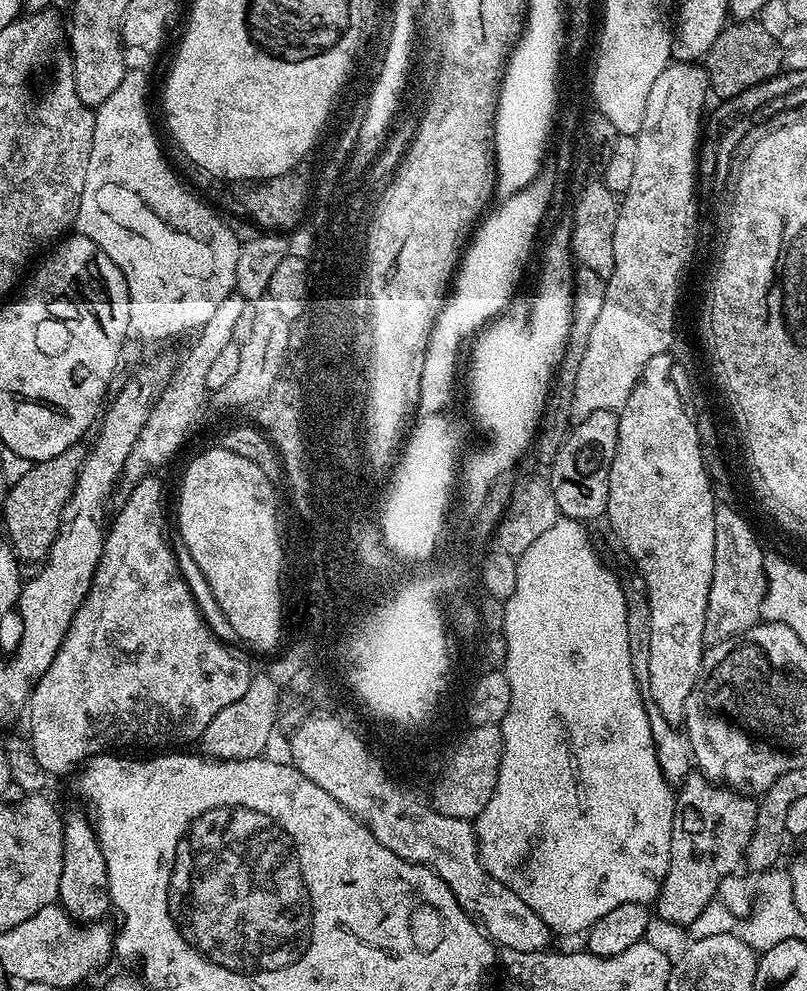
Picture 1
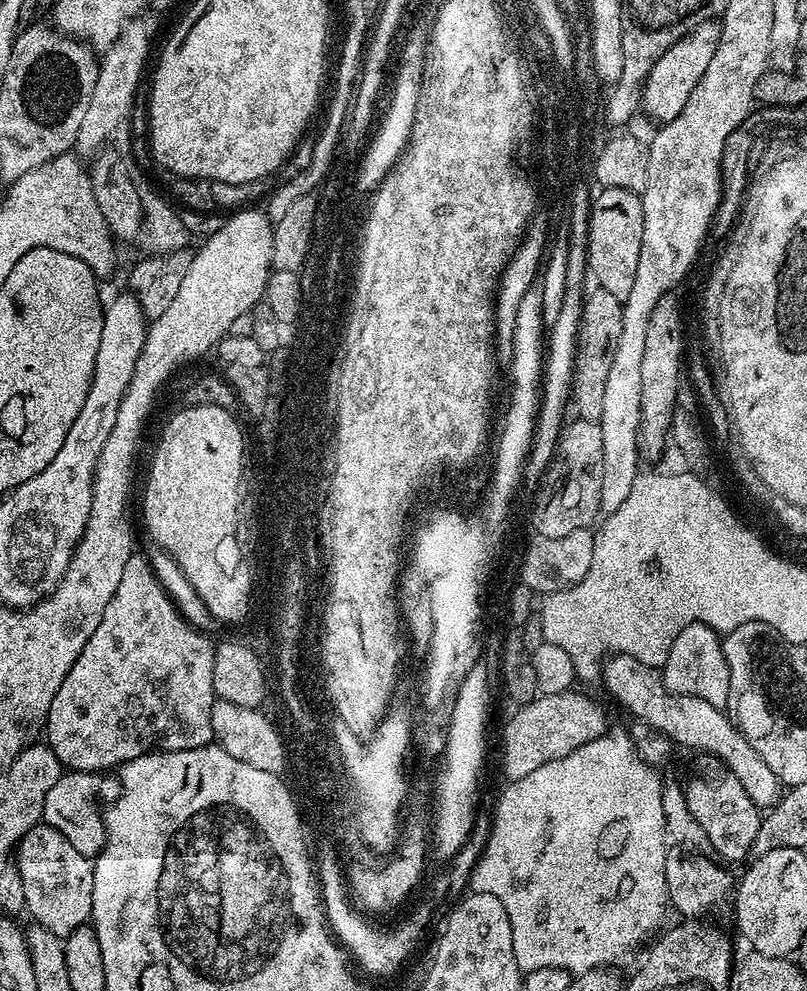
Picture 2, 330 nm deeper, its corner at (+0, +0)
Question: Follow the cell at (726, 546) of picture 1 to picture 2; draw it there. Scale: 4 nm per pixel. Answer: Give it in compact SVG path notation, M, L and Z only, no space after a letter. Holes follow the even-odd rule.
M694 623L686 626L678 638L674 638L674 646L670 646L670 654L666 654L666 662L662 665L664 685L678 694L686 694L694 698L702 698L702 702L710 702L710 706L727 709L730 698L730 670L726 662L721 633L710 626Z

